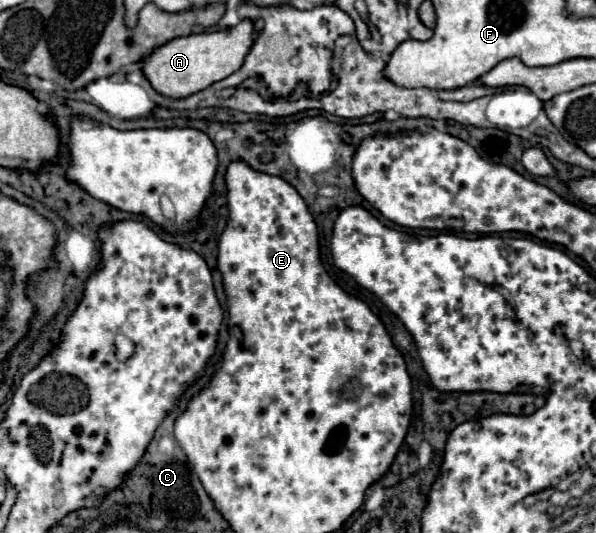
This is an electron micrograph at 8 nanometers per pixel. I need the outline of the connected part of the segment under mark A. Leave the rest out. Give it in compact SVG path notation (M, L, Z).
M246 19L240 21L236 27L224 31L178 37L168 41L166 45L156 47L150 55L146 55L142 59L142 71L154 87L154 91L158 91L160 95L170 99L186 99L238 71L252 47L252 35L254 25Z

